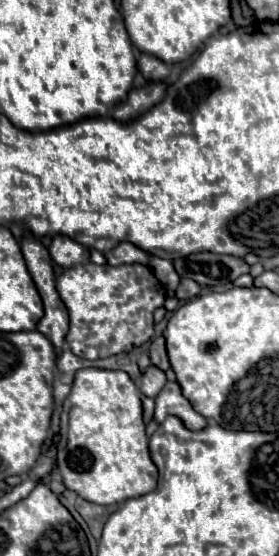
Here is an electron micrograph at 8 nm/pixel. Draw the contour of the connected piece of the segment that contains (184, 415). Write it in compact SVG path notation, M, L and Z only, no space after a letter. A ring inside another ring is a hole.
M167 383L155 397L155 421L163 423L169 415L179 417L189 431L201 431L207 427L207 419L199 415L191 407L191 403L181 395L177 383Z

